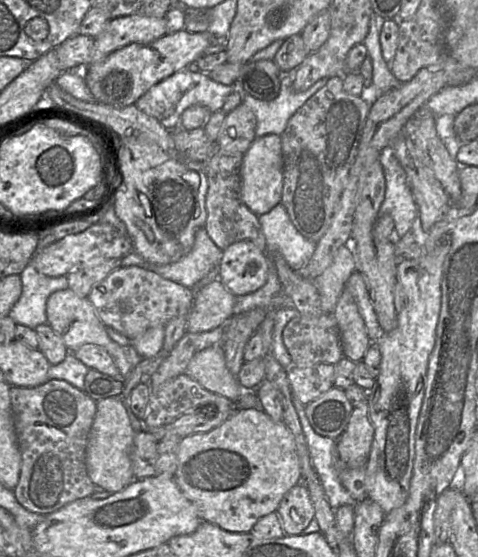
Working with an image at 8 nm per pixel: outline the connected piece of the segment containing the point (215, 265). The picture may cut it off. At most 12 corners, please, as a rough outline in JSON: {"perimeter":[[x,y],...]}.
{"perimeter":[[203,227],[174,263],[152,264],[132,251],[120,267],[138,266],[192,289],[219,269],[223,251]]}

